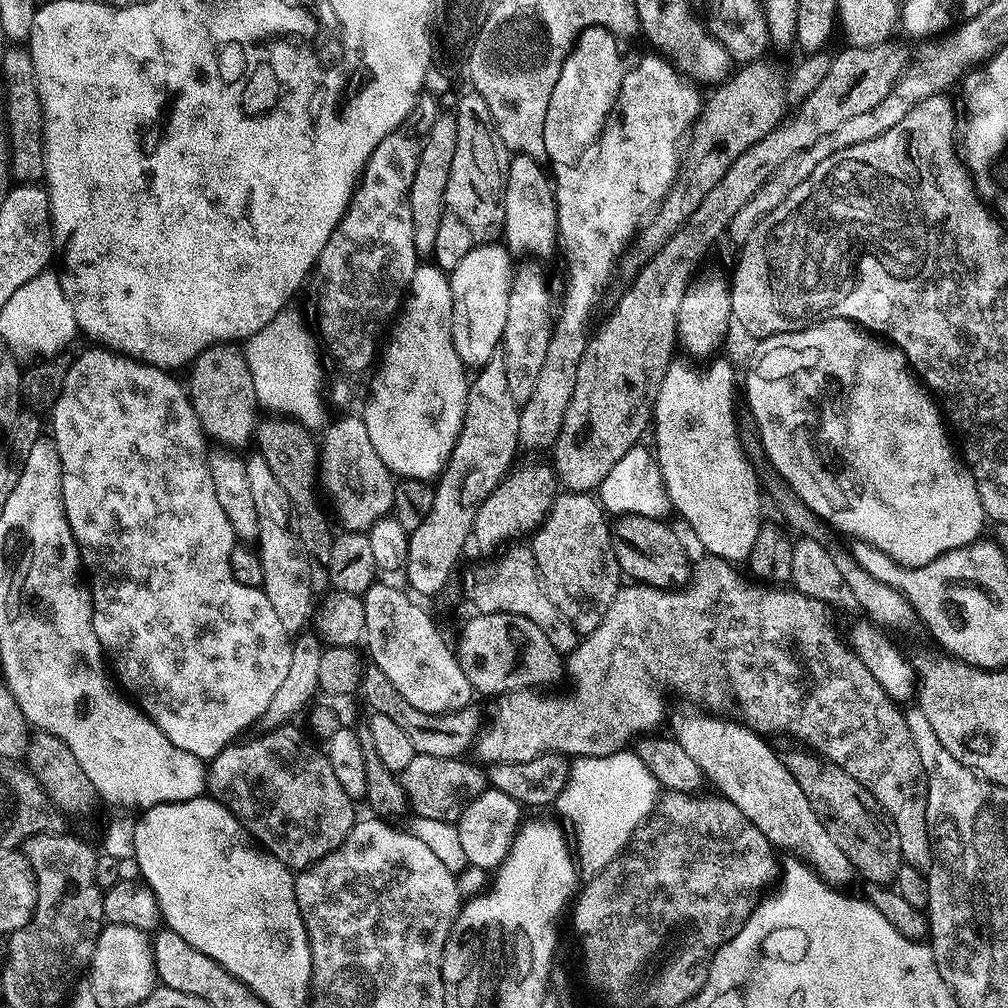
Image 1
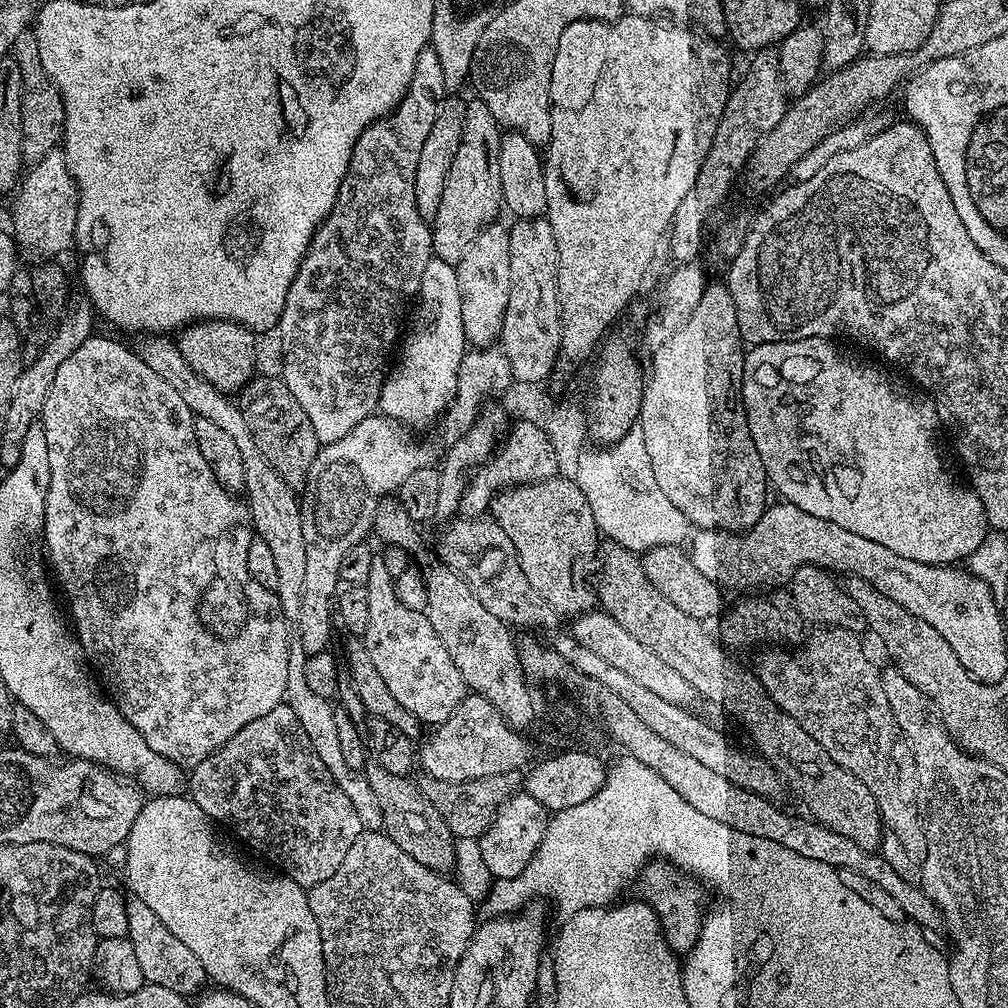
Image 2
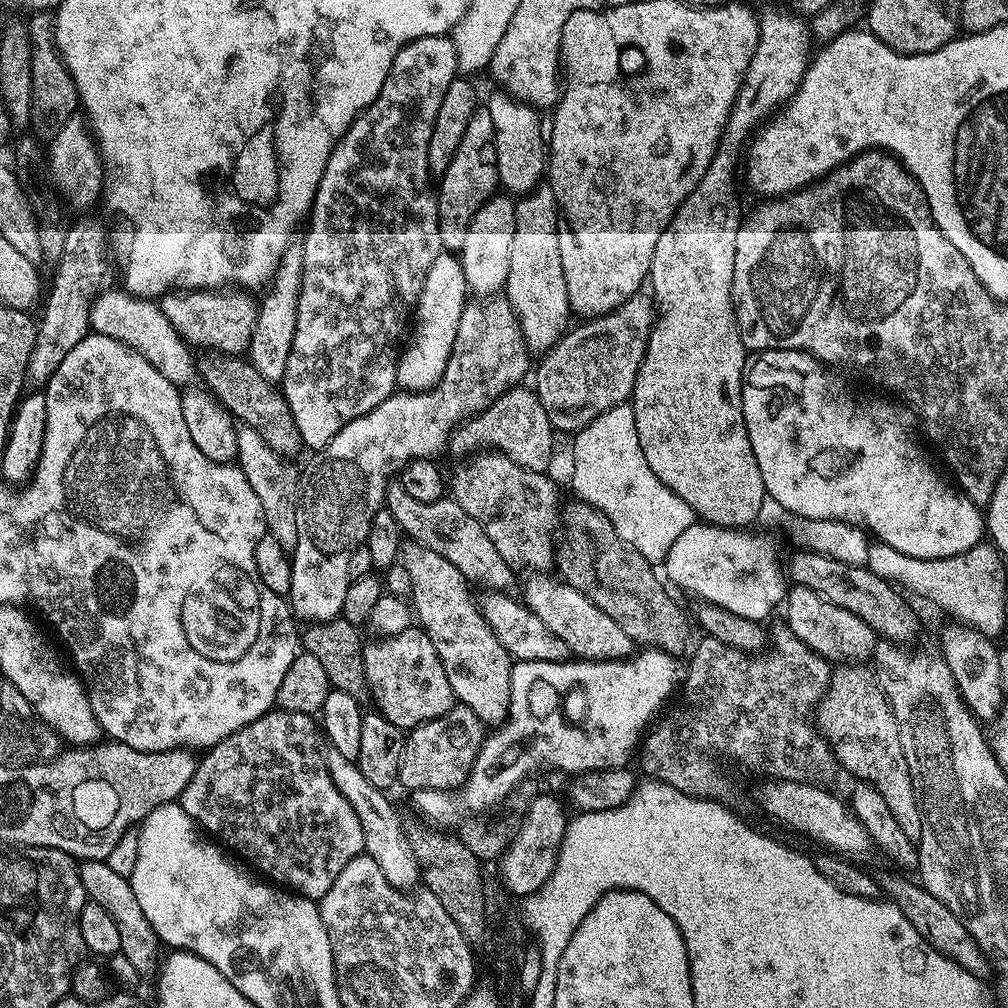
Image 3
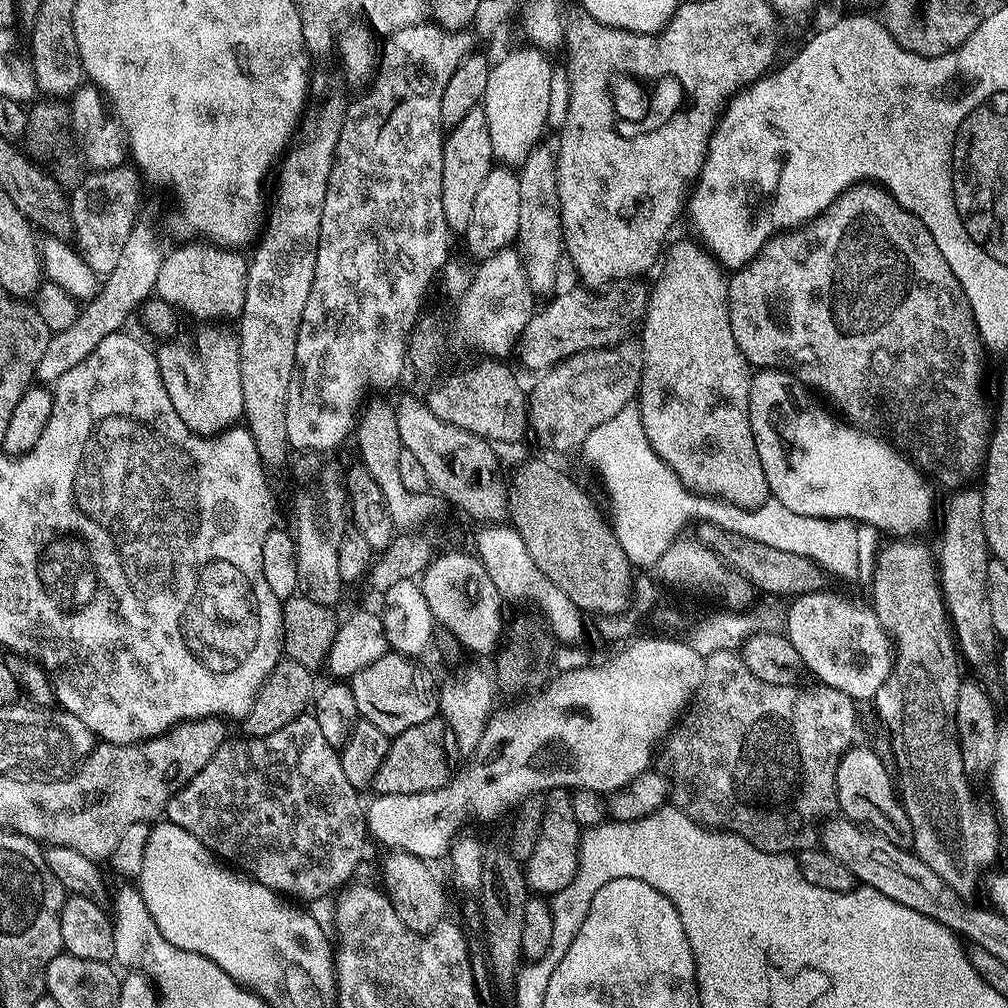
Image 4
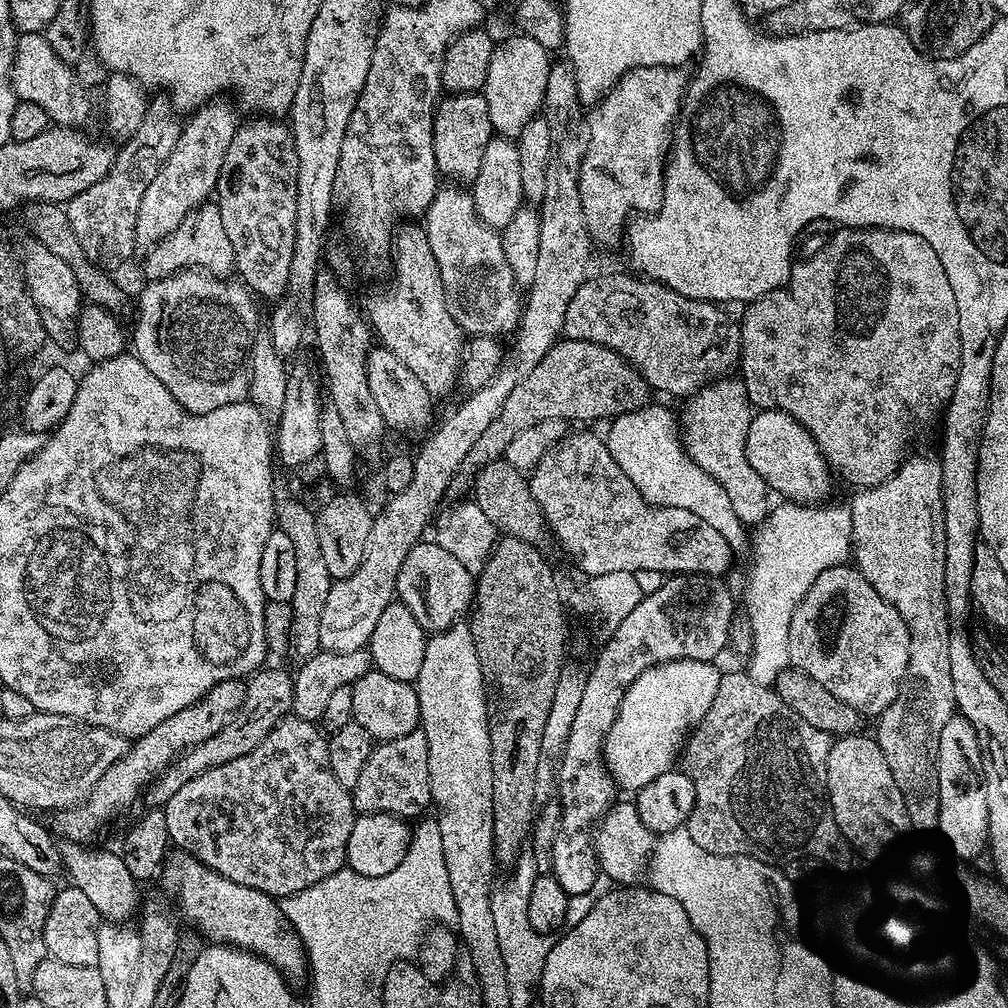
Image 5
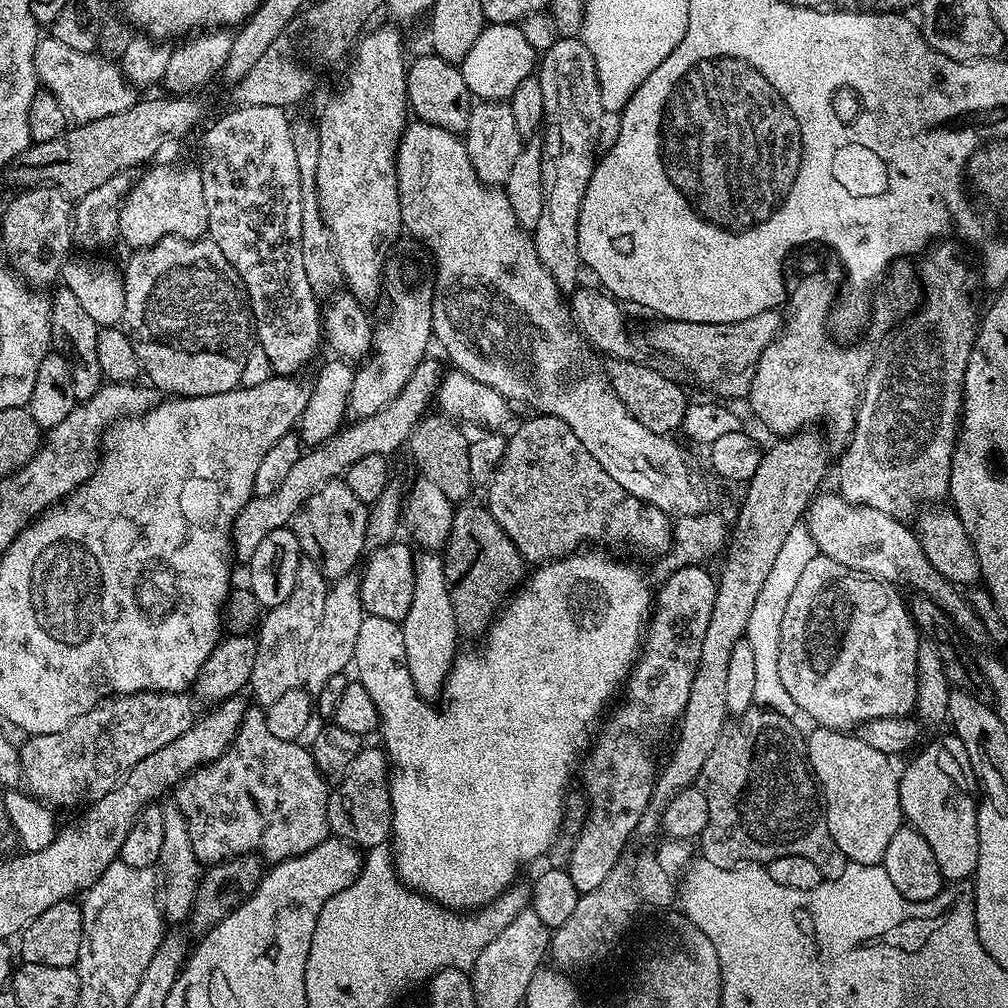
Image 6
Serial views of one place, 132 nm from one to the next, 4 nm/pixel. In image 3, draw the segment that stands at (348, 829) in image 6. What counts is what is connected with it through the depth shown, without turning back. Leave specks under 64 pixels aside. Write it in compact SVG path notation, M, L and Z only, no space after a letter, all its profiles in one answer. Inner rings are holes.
M454 706L446 714L419 724L404 738L402 762L398 766L399 787L412 792L460 787L474 766L485 735L485 725L481 724L474 710L463 706Z

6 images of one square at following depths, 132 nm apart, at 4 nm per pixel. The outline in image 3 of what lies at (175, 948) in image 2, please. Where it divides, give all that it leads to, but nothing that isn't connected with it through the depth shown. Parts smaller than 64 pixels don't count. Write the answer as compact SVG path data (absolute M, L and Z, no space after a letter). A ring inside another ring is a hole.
M85 860L78 869L89 901L102 906L102 910L106 910L106 914L110 914L110 918L114 918L118 926L119 955L130 958L134 970L142 974L155 973L158 968L156 932L150 926L150 922L146 922L146 914L142 914L142 906L138 906L138 898L134 898L131 879L122 874L114 874L114 870L110 870L108 863L103 860Z

